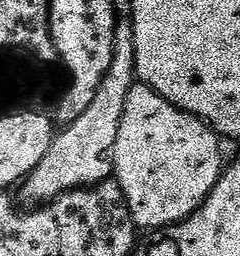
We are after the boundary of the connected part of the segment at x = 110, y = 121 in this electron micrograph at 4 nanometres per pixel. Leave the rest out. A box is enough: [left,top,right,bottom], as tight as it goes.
[19,18,136,205]

